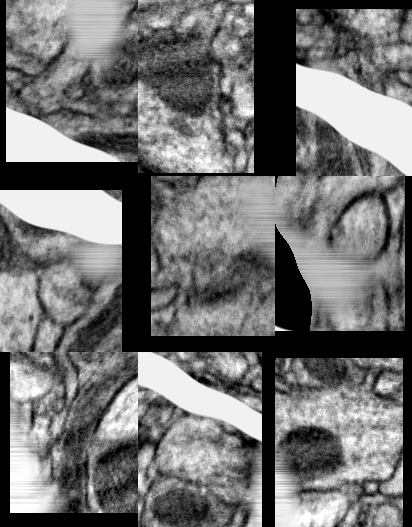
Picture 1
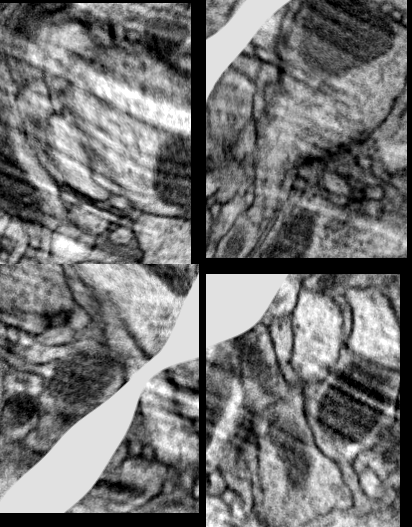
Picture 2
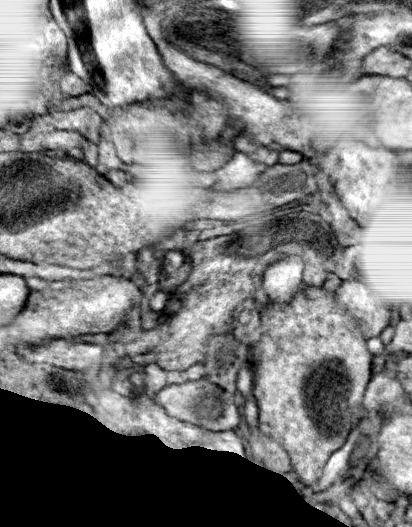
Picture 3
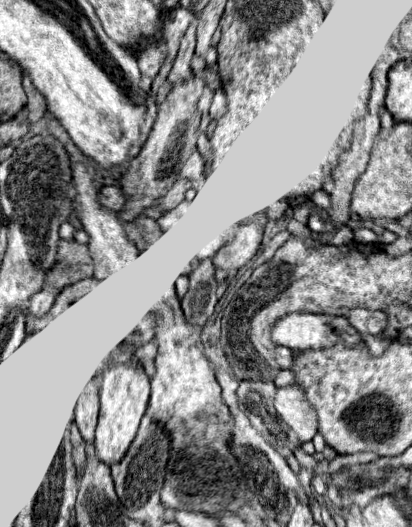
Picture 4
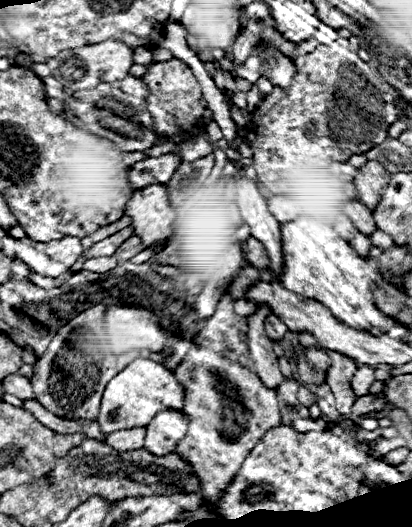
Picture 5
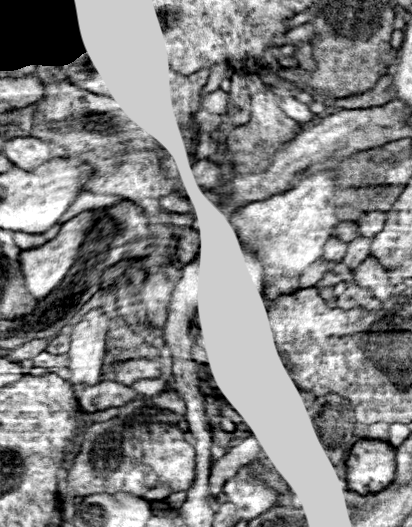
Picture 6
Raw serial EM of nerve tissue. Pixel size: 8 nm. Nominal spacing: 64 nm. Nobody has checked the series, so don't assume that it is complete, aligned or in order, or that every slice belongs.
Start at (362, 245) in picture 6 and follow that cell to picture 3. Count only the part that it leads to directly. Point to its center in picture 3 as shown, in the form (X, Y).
(107, 157)

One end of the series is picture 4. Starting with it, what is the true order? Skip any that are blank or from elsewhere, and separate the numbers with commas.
4, 3, 2, 1, 5, 6

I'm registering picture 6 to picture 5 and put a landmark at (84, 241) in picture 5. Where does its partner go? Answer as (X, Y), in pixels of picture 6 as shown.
(25, 374)

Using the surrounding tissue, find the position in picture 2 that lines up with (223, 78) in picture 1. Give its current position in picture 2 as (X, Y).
(293, 18)

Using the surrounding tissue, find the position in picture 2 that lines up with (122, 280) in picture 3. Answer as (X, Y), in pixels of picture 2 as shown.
(373, 153)

